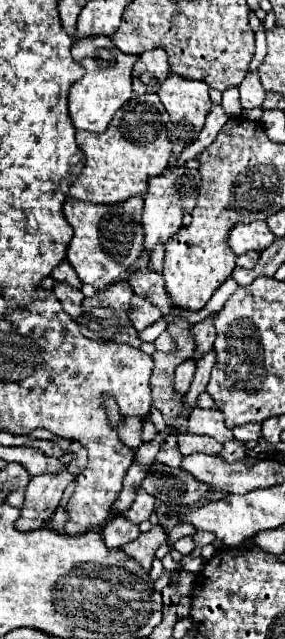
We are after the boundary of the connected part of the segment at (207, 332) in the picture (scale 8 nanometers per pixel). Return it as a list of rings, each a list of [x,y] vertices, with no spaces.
[[[209,315],[209,317],[203,319],[201,323],[193,325],[193,329],[191,329],[191,333],[193,333],[193,337],[195,337],[195,343],[197,343],[195,361],[197,361],[197,357],[201,357],[203,353],[207,353],[207,351],[213,347],[213,341],[215,341],[215,337],[217,337],[213,319],[215,319],[215,315]]]

